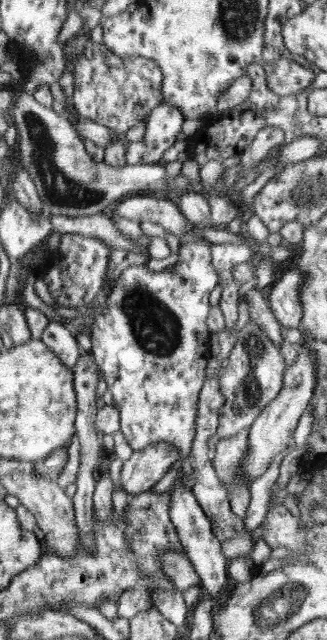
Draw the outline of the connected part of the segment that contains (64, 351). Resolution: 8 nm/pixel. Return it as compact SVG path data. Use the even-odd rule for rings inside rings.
M50 320L40 338L51 347L52 351L63 360L67 366L76 368L76 360L80 357L77 340L62 323Z

